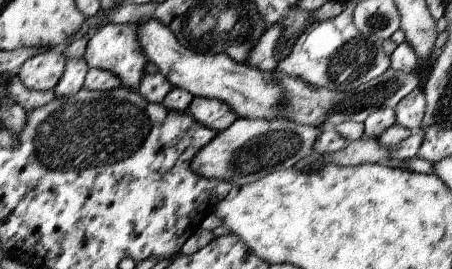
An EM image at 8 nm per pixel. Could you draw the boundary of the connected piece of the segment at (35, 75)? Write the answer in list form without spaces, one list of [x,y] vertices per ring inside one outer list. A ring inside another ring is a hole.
[[[59,47],[29,58],[18,71],[21,83],[35,91],[55,89],[64,72],[66,57]]]

